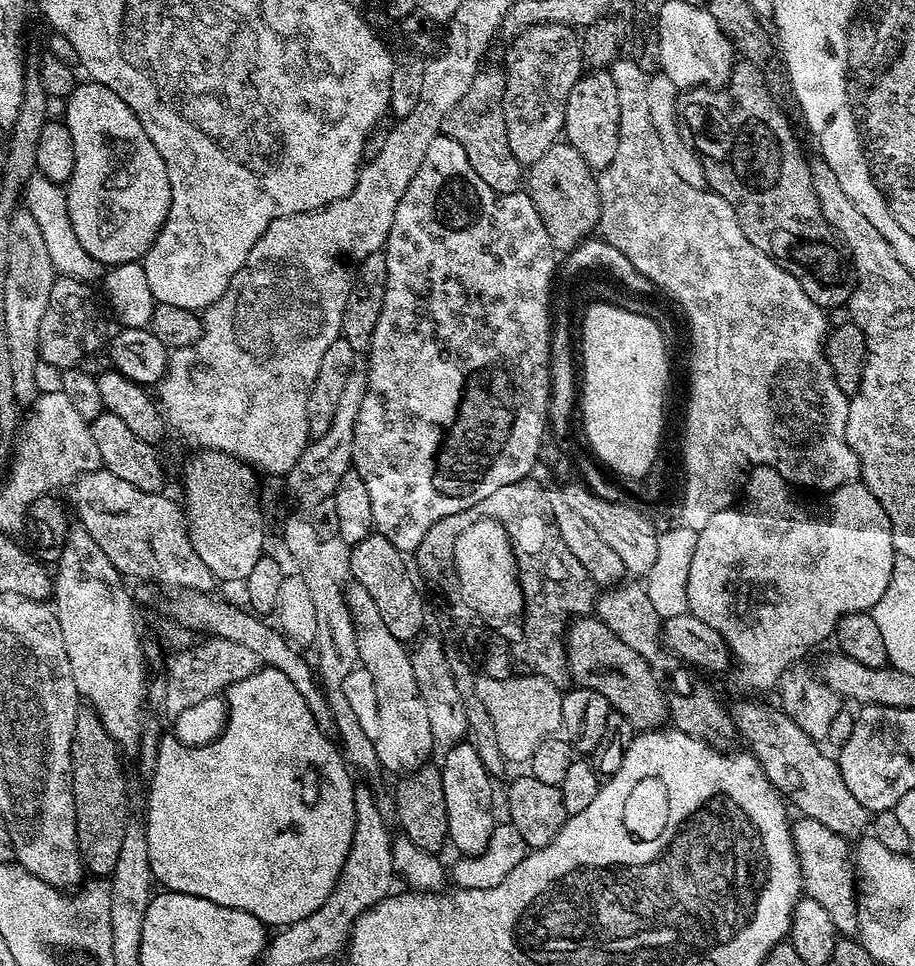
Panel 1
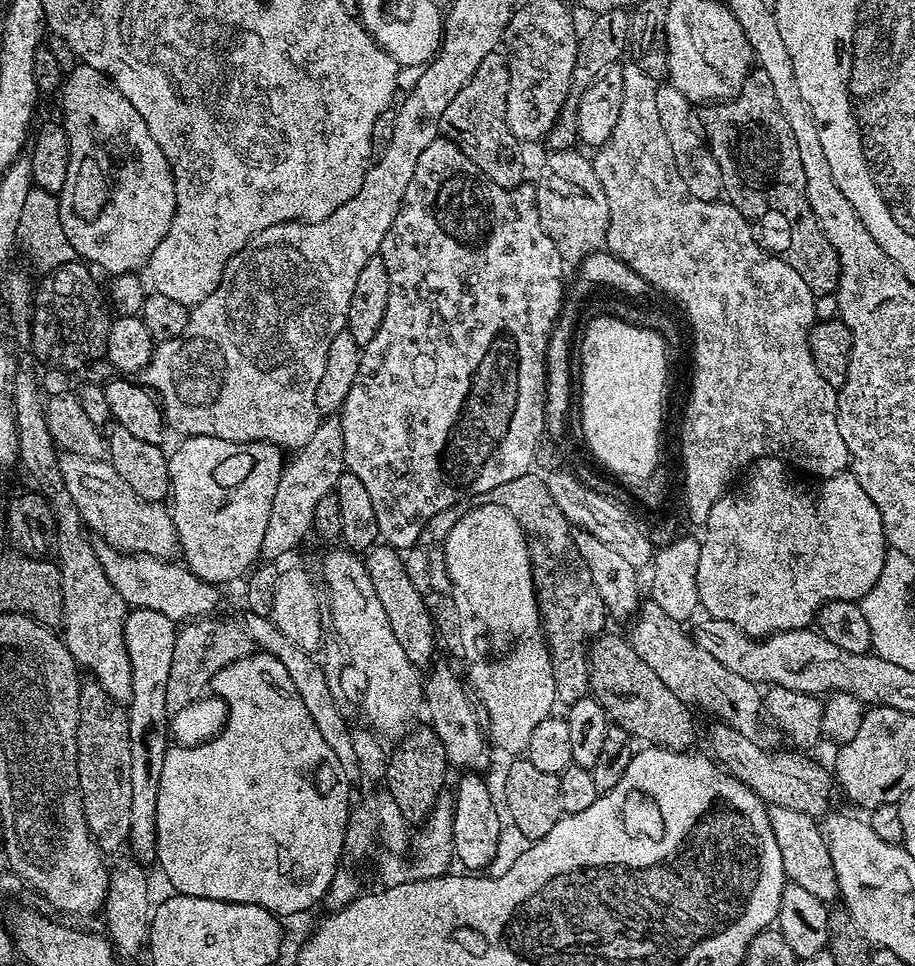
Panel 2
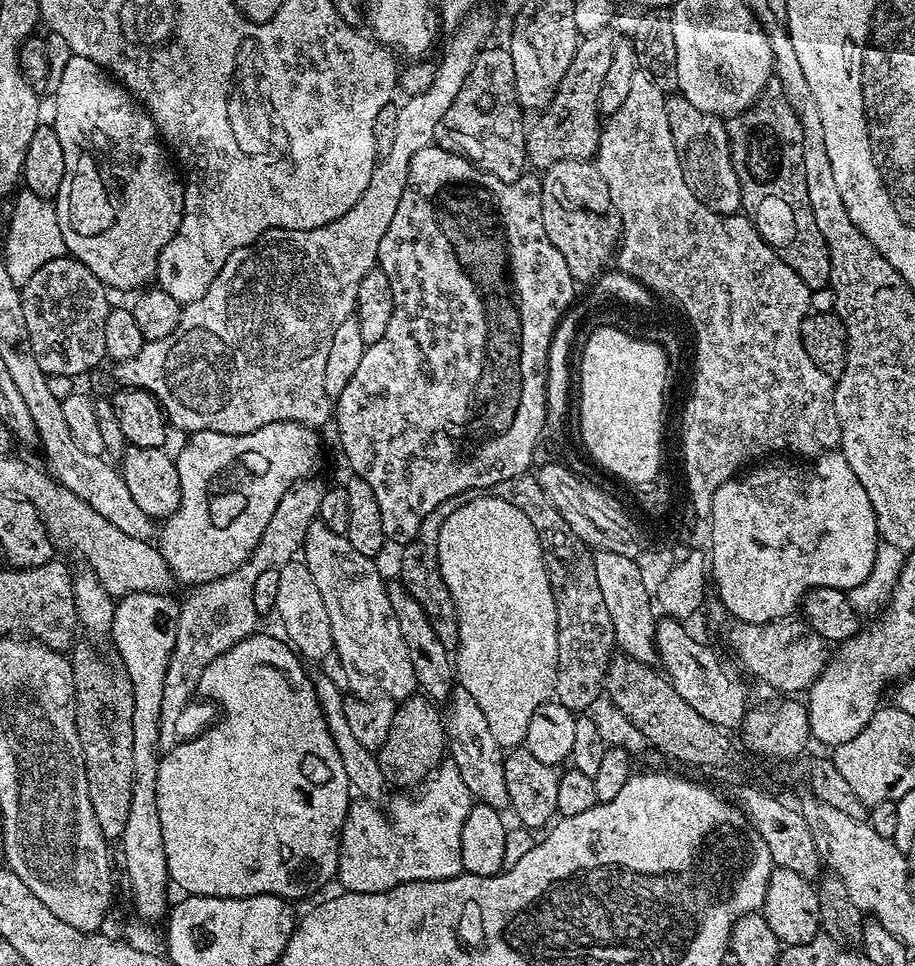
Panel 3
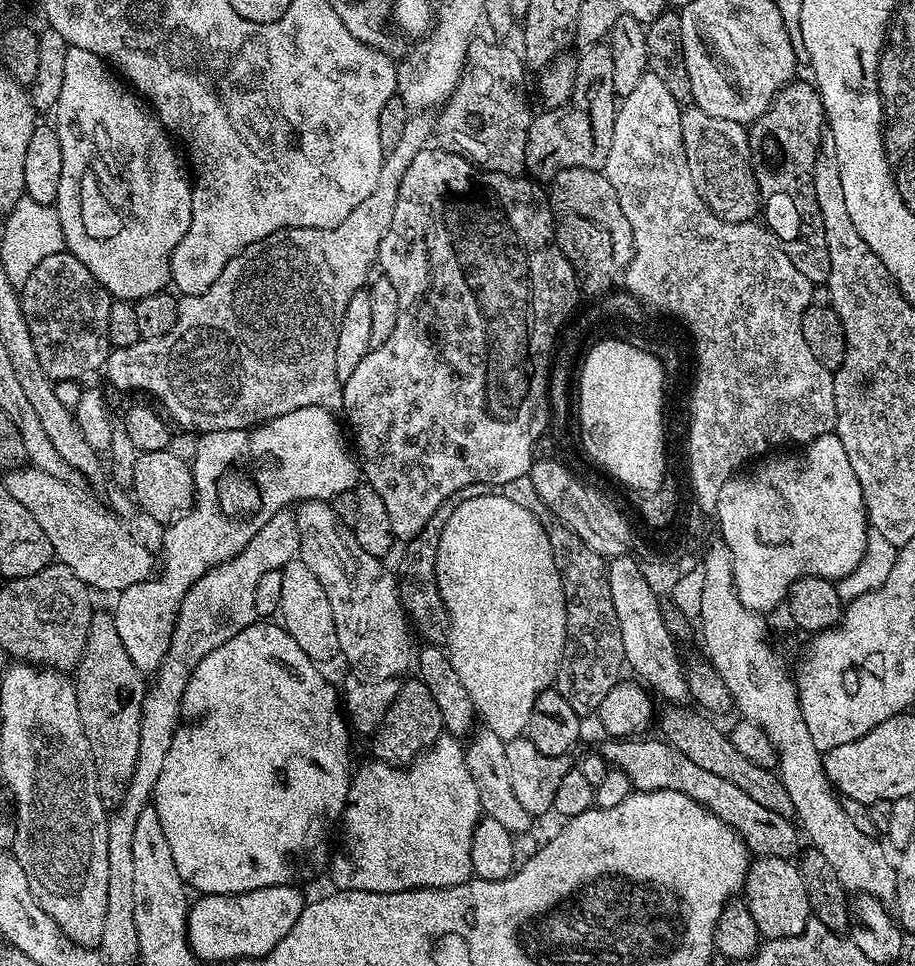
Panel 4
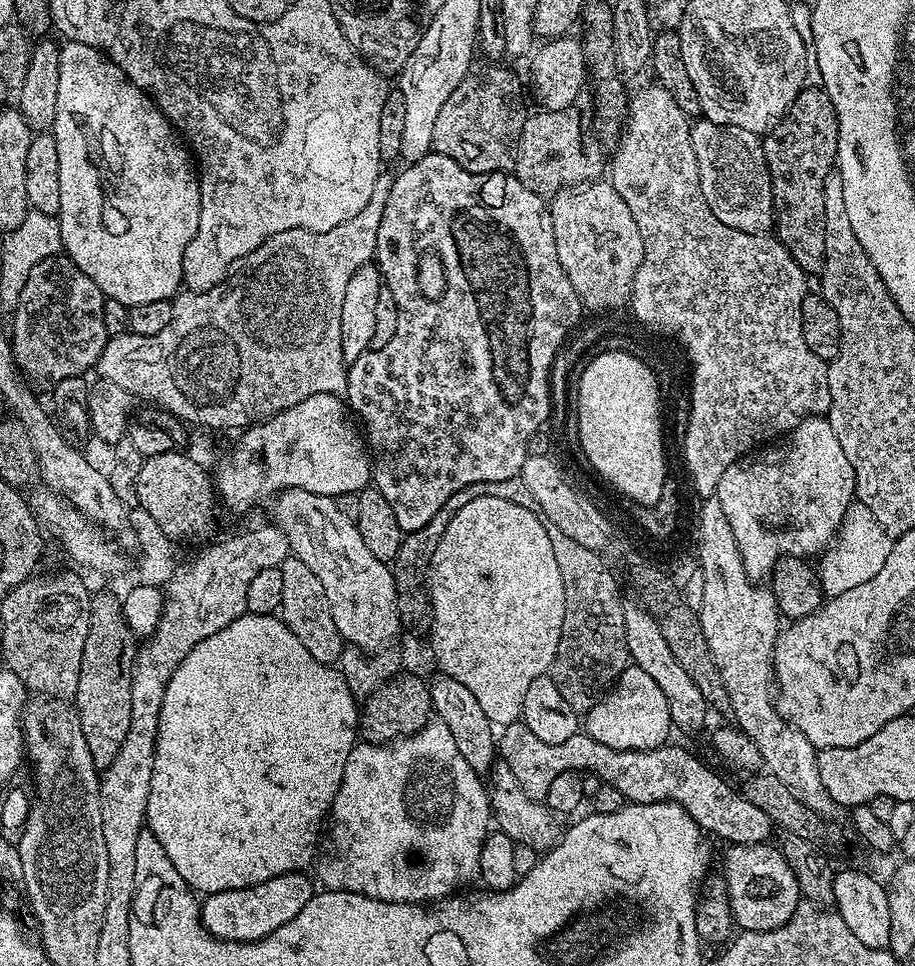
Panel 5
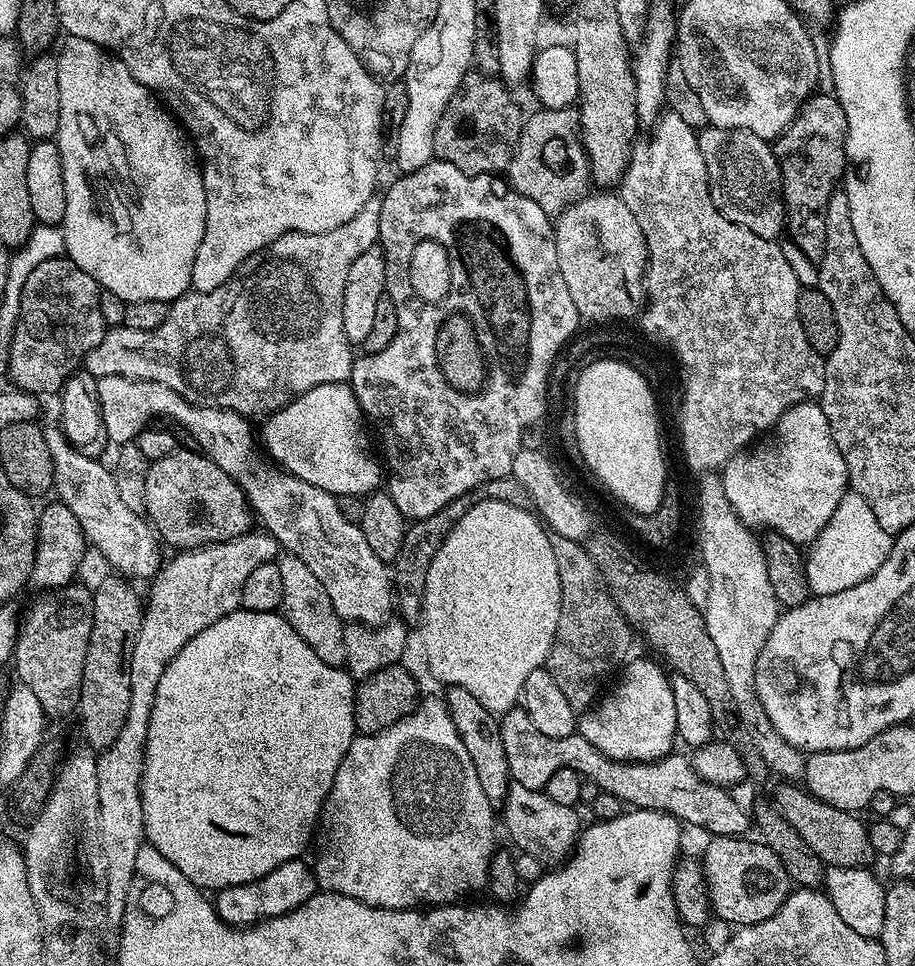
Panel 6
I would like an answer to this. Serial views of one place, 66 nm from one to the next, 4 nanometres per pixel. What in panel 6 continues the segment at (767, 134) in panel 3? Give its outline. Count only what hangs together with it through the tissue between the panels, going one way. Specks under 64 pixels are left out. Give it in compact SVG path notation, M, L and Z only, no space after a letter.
M813 94L809 96L806 103L800 107L800 113L795 116L790 122L790 126L786 126L786 130L777 136L774 141L774 151L776 154L776 161L780 167L780 190L784 193L784 211L786 213L786 236L792 239L792 244L805 256L806 259L812 262L819 262L822 254L826 254L826 210L828 203L832 197L833 192L837 191L838 185L841 183L846 167L846 114L842 110L842 106L837 102L835 95L828 94L828 96L820 96L821 94Z

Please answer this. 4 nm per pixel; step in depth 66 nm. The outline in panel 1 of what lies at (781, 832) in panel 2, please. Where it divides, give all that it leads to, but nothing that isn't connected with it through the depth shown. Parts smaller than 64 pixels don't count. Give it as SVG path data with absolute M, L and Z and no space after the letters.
M800 816L791 825L792 841L796 847L796 857L800 859L802 888L807 899L818 902L830 914L837 933L852 938L860 930L860 905L858 903L858 877L854 871L854 860L850 855L850 844L830 826L814 822L814 818Z

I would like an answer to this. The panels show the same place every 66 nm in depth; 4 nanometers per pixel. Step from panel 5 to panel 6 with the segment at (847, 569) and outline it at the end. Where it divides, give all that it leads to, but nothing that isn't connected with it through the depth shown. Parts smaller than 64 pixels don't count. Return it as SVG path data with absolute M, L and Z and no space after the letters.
M851 490L845 492L842 502L838 502L838 510L826 522L826 526L818 534L818 538L813 540L807 549L804 558L804 573L808 579L809 593L816 596L825 596L826 594L838 594L838 590L850 590L850 586L858 586L866 578L870 578L886 562L886 558L892 549L894 536L884 529L874 518L874 510L870 510L868 503L856 492Z

